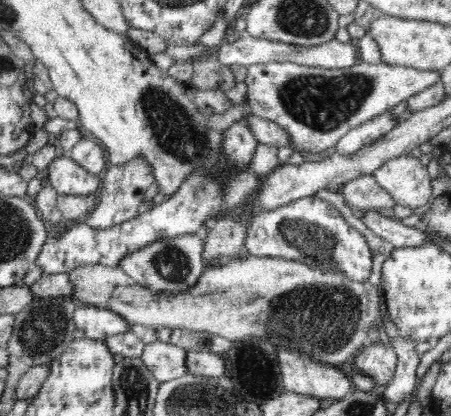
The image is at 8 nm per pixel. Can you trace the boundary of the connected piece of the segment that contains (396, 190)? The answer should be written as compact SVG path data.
M411 153L387 160L372 173L377 184L391 194L395 203L415 209L429 201L431 179L427 167Z

